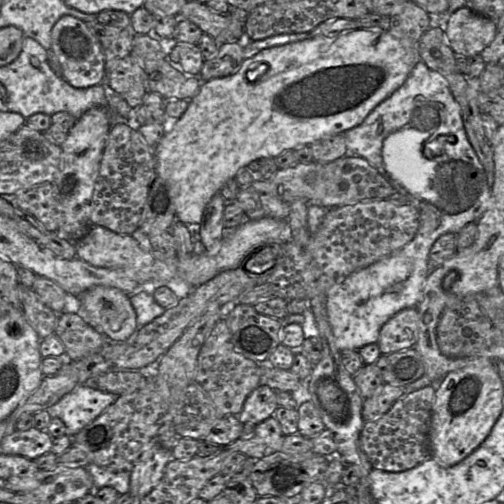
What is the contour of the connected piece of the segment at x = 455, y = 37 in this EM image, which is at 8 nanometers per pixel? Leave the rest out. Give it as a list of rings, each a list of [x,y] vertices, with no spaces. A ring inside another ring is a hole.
[[[463,6],[450,15],[445,36],[454,53],[471,58],[481,55],[493,41],[497,30],[496,21]]]

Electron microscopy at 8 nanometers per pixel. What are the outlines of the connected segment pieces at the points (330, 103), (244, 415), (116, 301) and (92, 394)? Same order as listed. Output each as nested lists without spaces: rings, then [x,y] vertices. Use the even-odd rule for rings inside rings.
[[[355,29],[337,36],[316,36],[302,41],[263,49],[255,55],[245,58],[235,73],[203,81],[197,94],[189,100],[189,106],[185,113],[175,121],[171,130],[164,134],[161,141],[154,148],[156,173],[168,183],[170,195],[175,205],[176,219],[184,224],[199,224],[211,198],[219,192],[221,186],[228,179],[235,177],[240,168],[246,167],[251,161],[261,158],[275,158],[286,150],[297,150],[301,147],[309,146],[315,141],[335,134],[342,134],[361,124],[377,105],[403,85],[419,60],[417,47],[405,48],[389,31],[381,29]],[[260,63],[265,63],[268,66],[267,72],[256,82],[248,81],[246,78],[247,70],[259,66]]]
[[[260,384],[246,398],[237,417],[243,424],[249,422],[257,425],[272,416],[277,407],[276,391]]]
[[[98,285],[76,296],[80,301],[76,314],[106,338],[124,342],[136,332],[138,326],[130,295],[118,288]]]
[[[78,385],[46,411],[63,421],[66,435],[74,437],[95,420],[119,395],[87,385]]]

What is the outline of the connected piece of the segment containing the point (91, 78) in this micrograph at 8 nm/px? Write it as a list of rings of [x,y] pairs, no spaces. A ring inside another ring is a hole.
[[[71,15],[62,16],[52,29],[51,49],[59,58],[63,78],[71,86],[83,89],[105,82],[106,71],[103,48],[98,38],[84,21]]]

